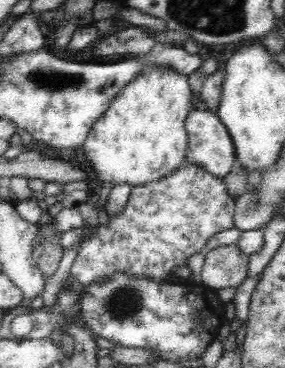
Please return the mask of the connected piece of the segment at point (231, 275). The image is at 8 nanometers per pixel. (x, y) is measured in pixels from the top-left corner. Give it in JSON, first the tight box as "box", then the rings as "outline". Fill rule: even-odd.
{"box":[202,244,249,290],"outline":[[[235,244],[218,246],[205,255],[202,284],[213,290],[239,287],[249,275],[249,256]]]}

